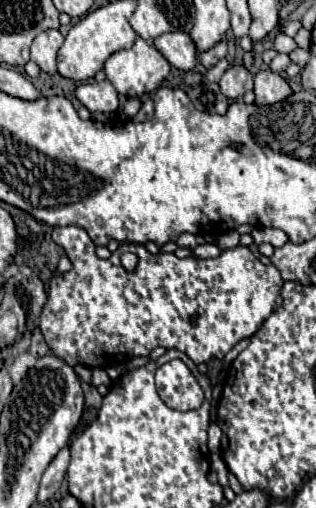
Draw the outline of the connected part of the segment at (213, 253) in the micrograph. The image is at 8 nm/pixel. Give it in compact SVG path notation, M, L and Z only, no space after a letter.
M197 245L193 249L193 255L195 257L201 257L201 259L207 259L207 257L217 257L221 253L221 249L217 245Z

